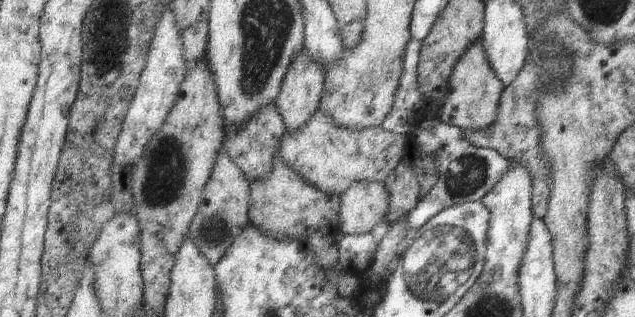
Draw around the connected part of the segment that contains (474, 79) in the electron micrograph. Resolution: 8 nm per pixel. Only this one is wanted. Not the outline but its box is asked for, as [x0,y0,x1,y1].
[440,40,505,132]

